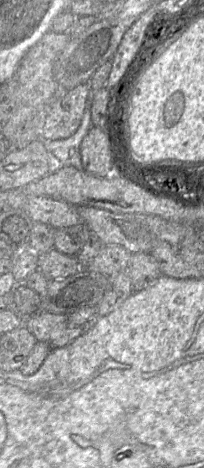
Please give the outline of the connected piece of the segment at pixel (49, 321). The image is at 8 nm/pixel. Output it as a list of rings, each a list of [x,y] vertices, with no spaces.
[[[44,311],[24,324],[37,341],[61,348],[83,334],[82,327],[70,326],[67,315]]]

